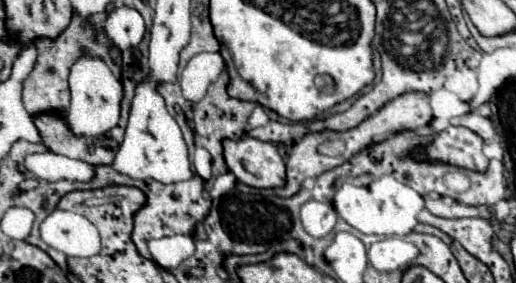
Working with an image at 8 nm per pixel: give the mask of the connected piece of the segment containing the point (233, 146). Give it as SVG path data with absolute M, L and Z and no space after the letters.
M244 136L238 140L224 140L224 160L228 170L244 184L254 188L276 188L282 186L286 180L286 166L284 158L278 154L272 142L262 142L252 136Z

